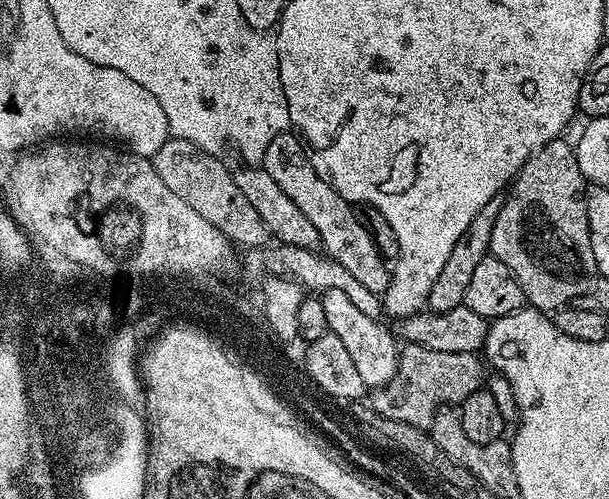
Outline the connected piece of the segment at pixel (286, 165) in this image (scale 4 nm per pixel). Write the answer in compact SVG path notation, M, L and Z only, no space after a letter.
M286 132L275 136L271 144L267 144L267 152L263 169L279 184L279 188L295 202L295 208L315 224L315 232L319 232L320 249L330 258L334 258L363 288L373 294L384 295L389 287L390 267L377 251L377 245L369 232L368 225L357 219L354 207L325 178L315 172L309 163L309 155L300 137L296 133Z

